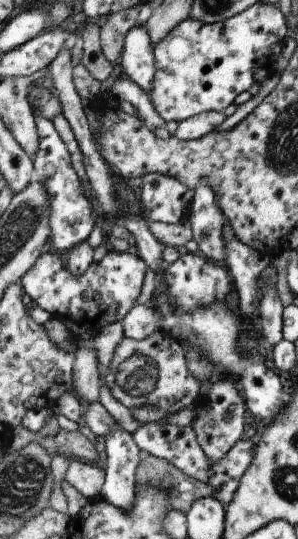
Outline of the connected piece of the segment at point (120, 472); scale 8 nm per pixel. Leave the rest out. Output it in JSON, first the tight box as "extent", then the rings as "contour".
{"extent":[99,428,140,510],"contour":[[[111,428],[105,439],[105,480],[99,492],[105,502],[131,510],[134,496],[135,468],[140,457],[132,436],[119,428]]]}

